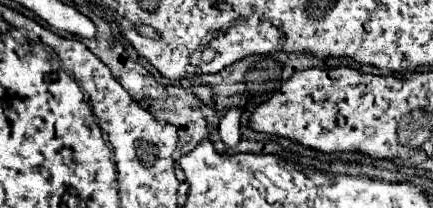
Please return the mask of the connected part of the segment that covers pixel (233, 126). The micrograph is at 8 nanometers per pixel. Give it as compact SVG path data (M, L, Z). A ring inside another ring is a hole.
M231 108L231 110L225 112L225 116L219 122L219 136L225 142L225 146L229 146L229 148L237 146L237 142L241 140L241 136L239 136L239 116L241 116L239 108Z

